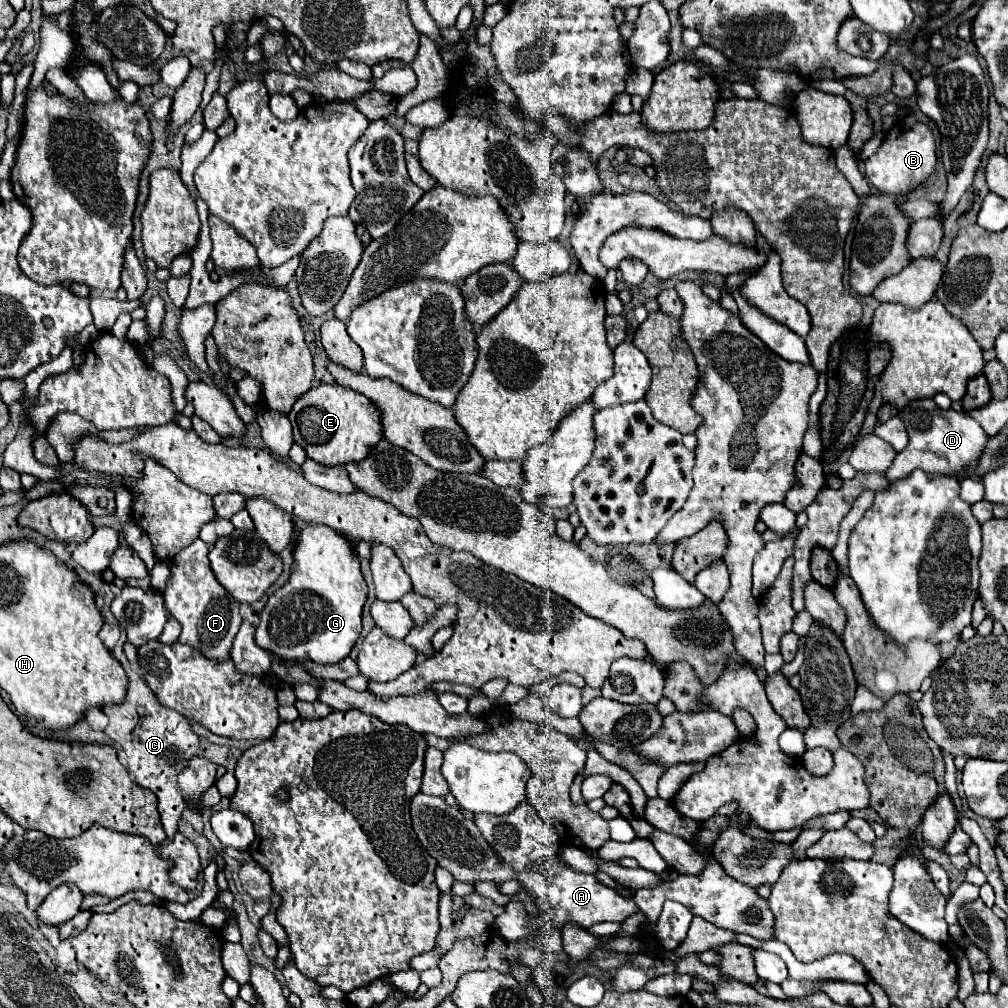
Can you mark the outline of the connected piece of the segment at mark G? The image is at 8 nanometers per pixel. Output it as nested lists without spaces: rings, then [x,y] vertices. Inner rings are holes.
[[[308,524],[304,530],[300,530],[296,538],[294,564],[292,564],[288,582],[268,598],[264,610],[260,612],[260,624],[254,636],[256,644],[288,660],[312,660],[316,664],[338,664],[350,654],[352,646],[360,636],[360,630],[362,630],[360,616],[362,616],[362,606],[366,602],[366,596],[368,596],[368,586],[362,578],[360,560],[354,554],[350,540],[328,526]]]

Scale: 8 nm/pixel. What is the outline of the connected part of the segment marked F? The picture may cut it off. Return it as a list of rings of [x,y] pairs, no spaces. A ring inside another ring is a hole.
[[[196,538],[188,548],[182,548],[174,556],[172,578],[168,580],[166,588],[168,588],[164,590],[166,608],[182,626],[182,634],[178,642],[196,648],[210,660],[216,662],[228,660],[232,642],[242,624],[240,604],[216,582],[208,562],[208,544]]]

